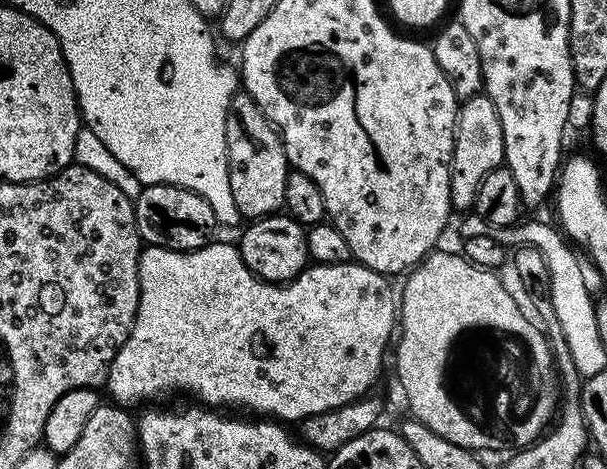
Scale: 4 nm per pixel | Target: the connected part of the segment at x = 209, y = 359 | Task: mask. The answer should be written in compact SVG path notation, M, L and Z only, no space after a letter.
M210 242L203 245L202 248L196 248L193 252L173 252L169 248L155 248L152 246L145 246L141 249L141 257L139 258L139 306L137 307L137 313L135 314L135 322L131 326L131 334L127 338L127 342L123 342L123 346L115 354L115 358L111 362L109 367L109 378L107 381L107 389L114 401L121 406L130 406L129 404L145 404L148 400L157 400L160 396L169 396L172 392L182 392L185 396L194 396L196 403L201 406L208 406L213 410L241 410L237 408L246 408L246 413L256 414L261 418L272 418L278 422L300 422L305 420L308 416L314 416L315 414L323 414L327 410L335 410L339 406L349 404L352 400L359 400L362 396L366 395L370 391L369 388L377 379L381 376L381 367L385 364L385 351L390 351L391 341L395 336L395 321L399 316L399 308L395 303L395 290L393 294L393 288L388 279L382 276L380 272L371 270L365 264L359 264L356 262L350 262L347 264L313 264L312 266L303 269L296 276L294 280L286 280L279 284L270 284L268 280L260 280L250 268L246 266L241 257L241 249L236 243L233 244L217 244L218 242Z

